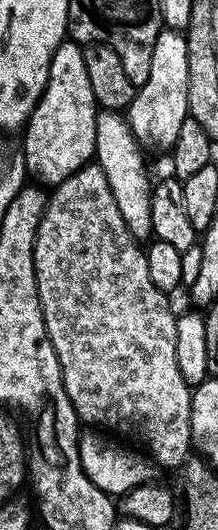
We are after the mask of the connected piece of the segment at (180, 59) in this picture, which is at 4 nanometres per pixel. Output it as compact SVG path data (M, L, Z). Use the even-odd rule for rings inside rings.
M163 29L156 37L156 49L152 49L152 69L148 73L148 81L144 81L144 85L137 88L135 97L124 114L139 143L159 143L163 149L173 147L176 133L180 133L180 125L188 117L188 45L181 30Z

